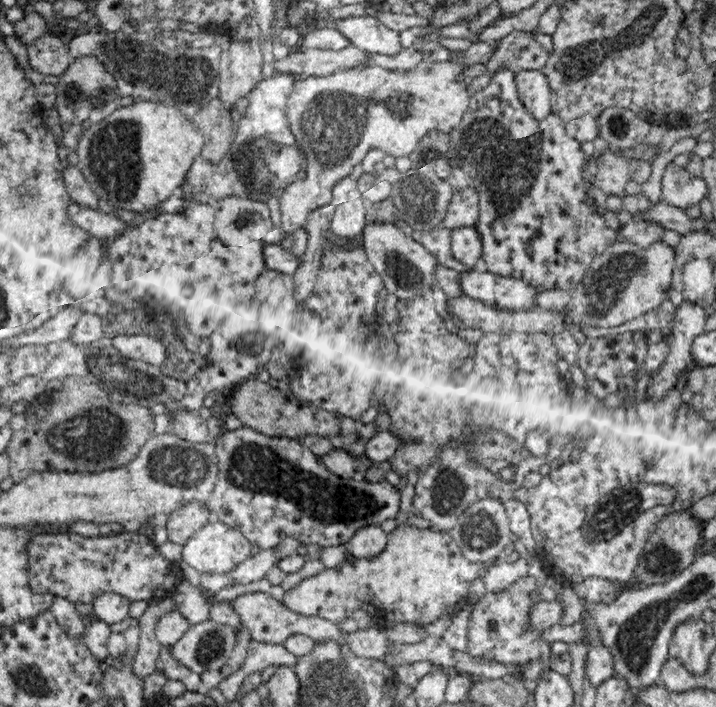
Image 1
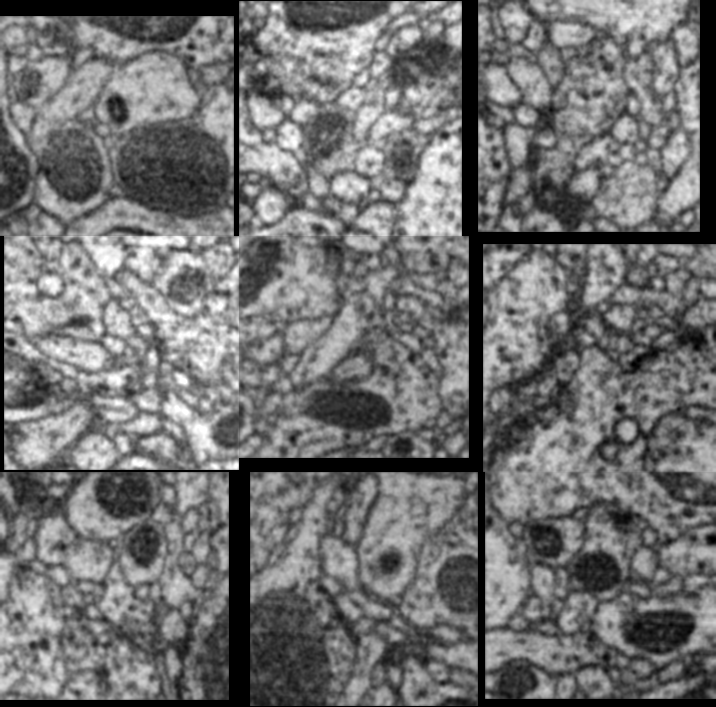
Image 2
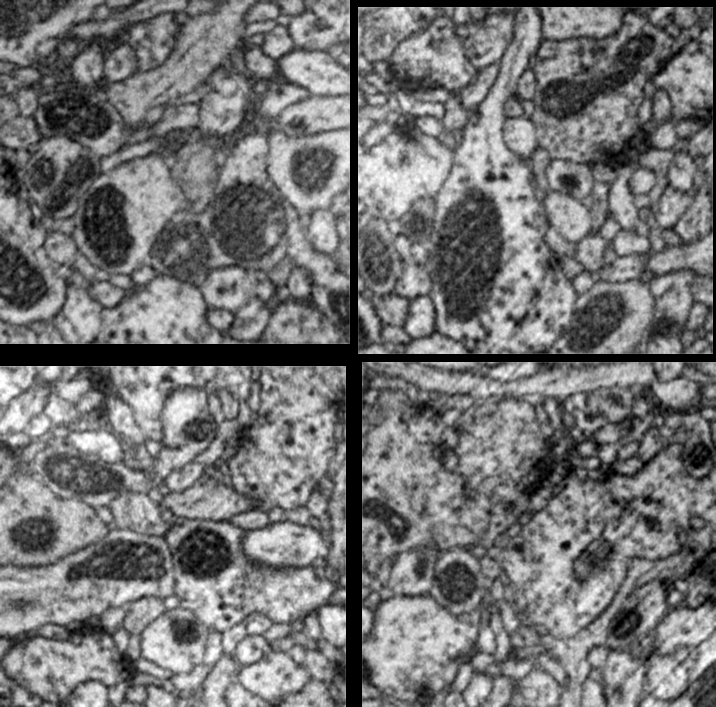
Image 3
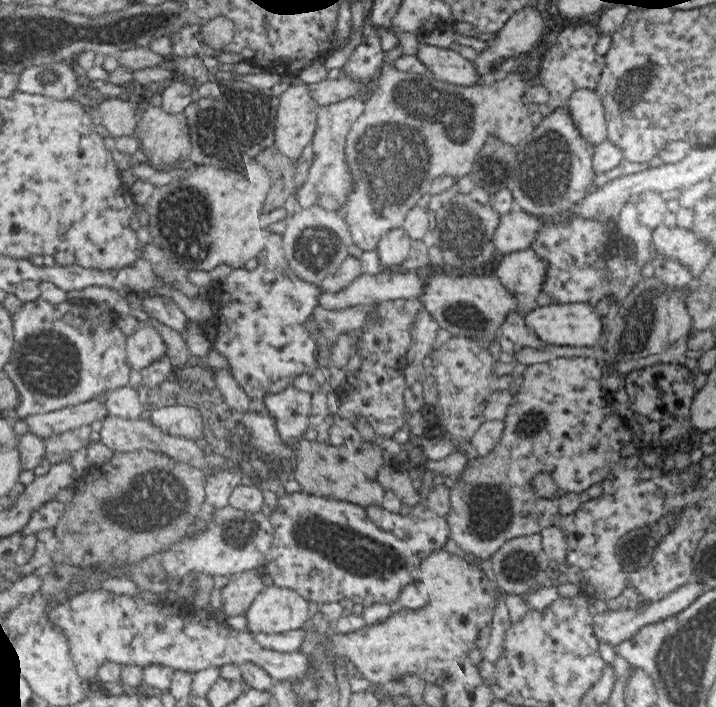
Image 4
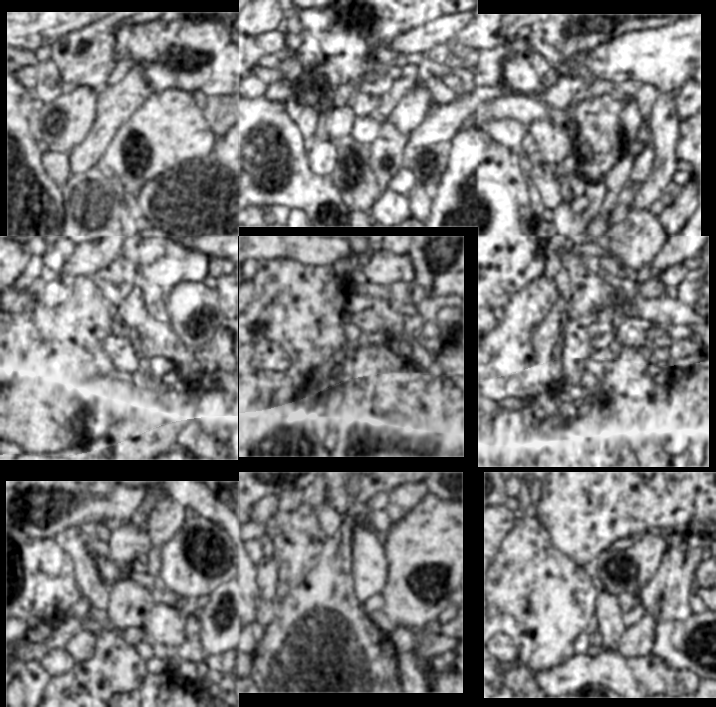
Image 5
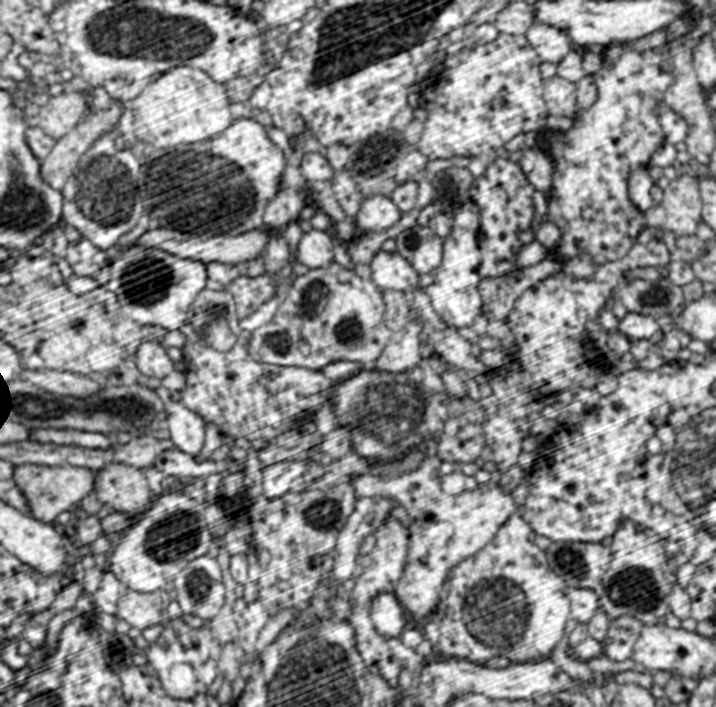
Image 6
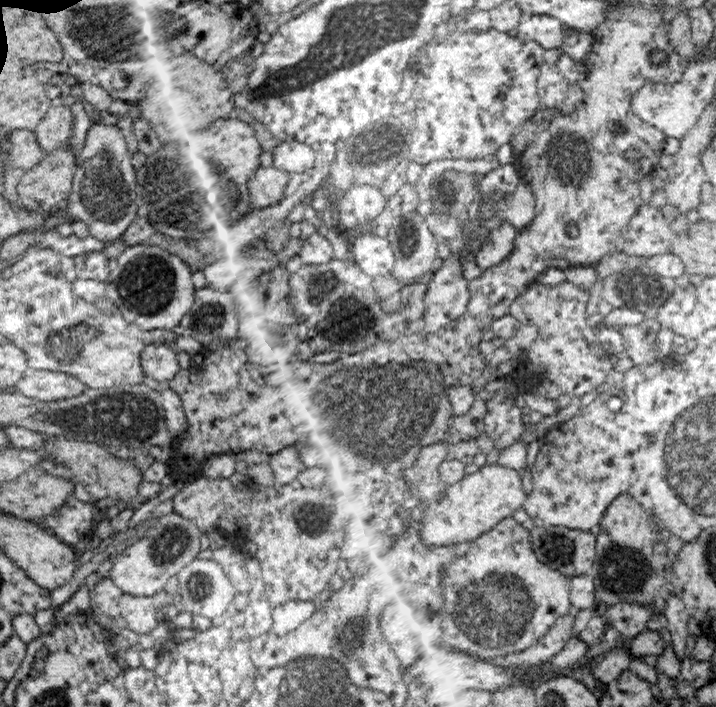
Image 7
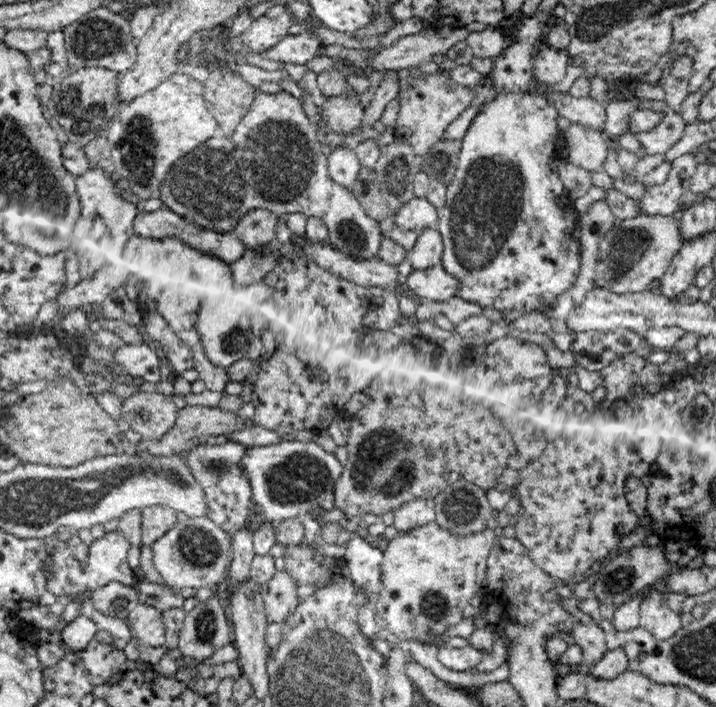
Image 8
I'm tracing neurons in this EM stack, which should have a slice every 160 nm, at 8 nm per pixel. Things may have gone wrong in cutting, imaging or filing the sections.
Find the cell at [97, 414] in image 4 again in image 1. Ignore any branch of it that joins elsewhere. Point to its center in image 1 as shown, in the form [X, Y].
[59, 328]

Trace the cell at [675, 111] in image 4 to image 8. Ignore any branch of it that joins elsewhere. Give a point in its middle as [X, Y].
[620, 24]

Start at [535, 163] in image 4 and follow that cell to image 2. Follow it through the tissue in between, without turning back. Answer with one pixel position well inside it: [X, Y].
[449, 220]

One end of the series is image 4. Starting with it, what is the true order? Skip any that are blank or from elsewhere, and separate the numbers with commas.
4, 1, 3, 8, 5, 2, 6, 7

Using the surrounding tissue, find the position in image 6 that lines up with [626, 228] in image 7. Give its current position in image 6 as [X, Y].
[628, 233]

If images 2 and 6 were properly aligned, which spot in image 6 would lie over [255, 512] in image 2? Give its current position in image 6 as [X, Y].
[287, 549]

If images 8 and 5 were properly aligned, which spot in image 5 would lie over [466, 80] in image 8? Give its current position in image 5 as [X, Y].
[455, 75]

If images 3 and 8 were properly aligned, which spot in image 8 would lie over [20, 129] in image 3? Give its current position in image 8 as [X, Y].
[57, 50]

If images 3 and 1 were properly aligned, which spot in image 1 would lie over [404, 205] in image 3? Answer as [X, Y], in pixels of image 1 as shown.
[416, 144]

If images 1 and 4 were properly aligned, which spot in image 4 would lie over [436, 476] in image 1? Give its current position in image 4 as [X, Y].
[471, 501]

